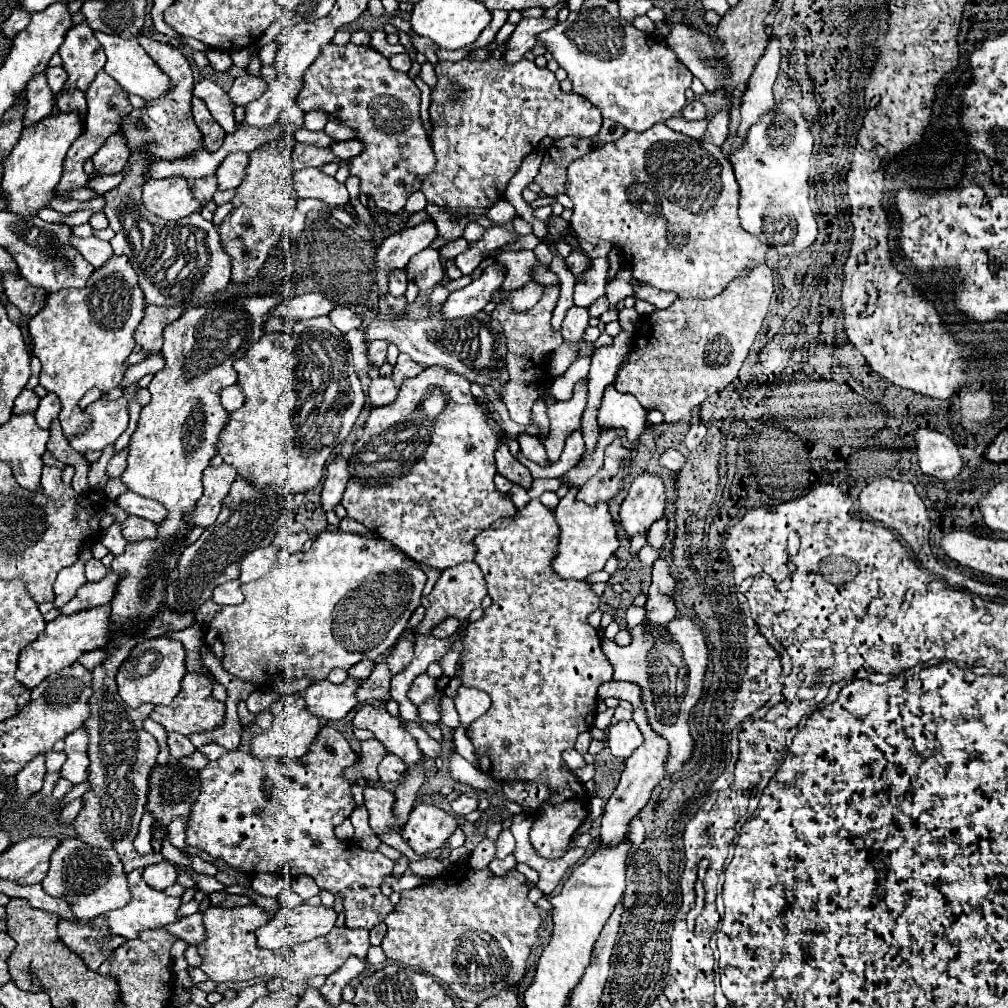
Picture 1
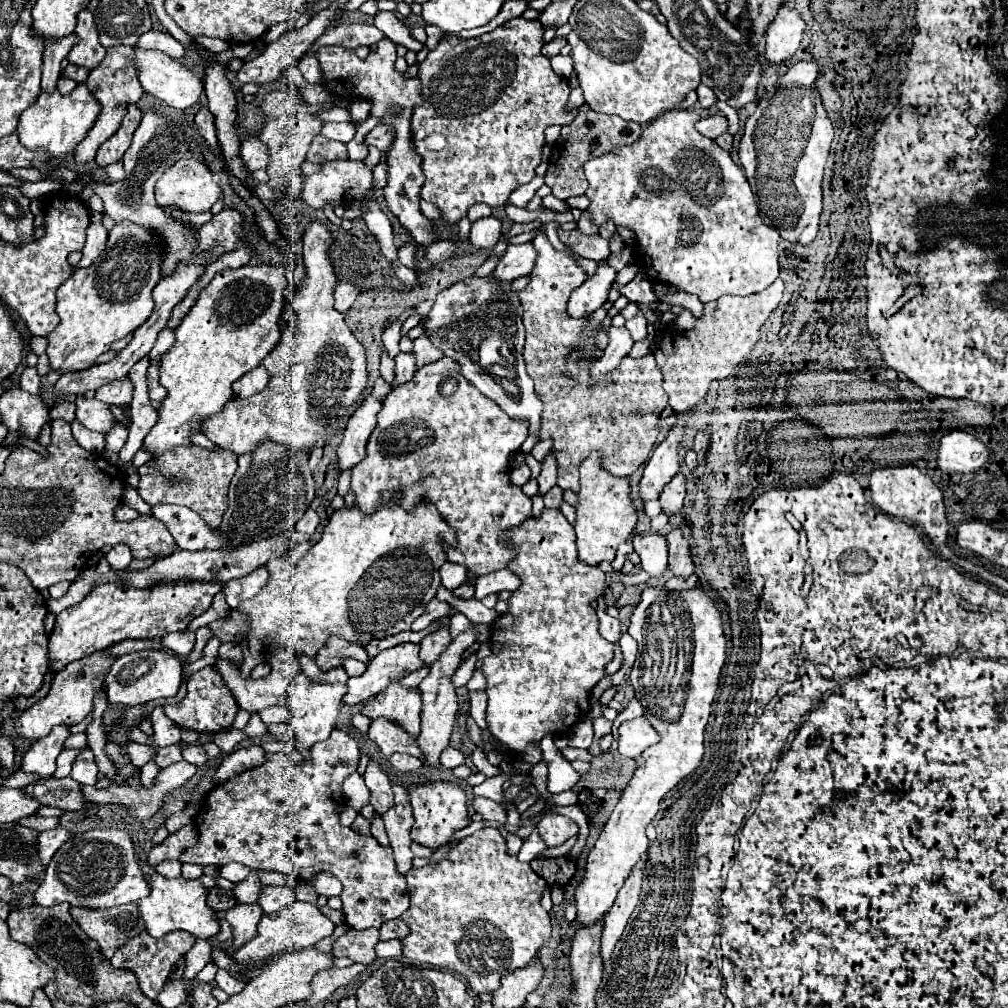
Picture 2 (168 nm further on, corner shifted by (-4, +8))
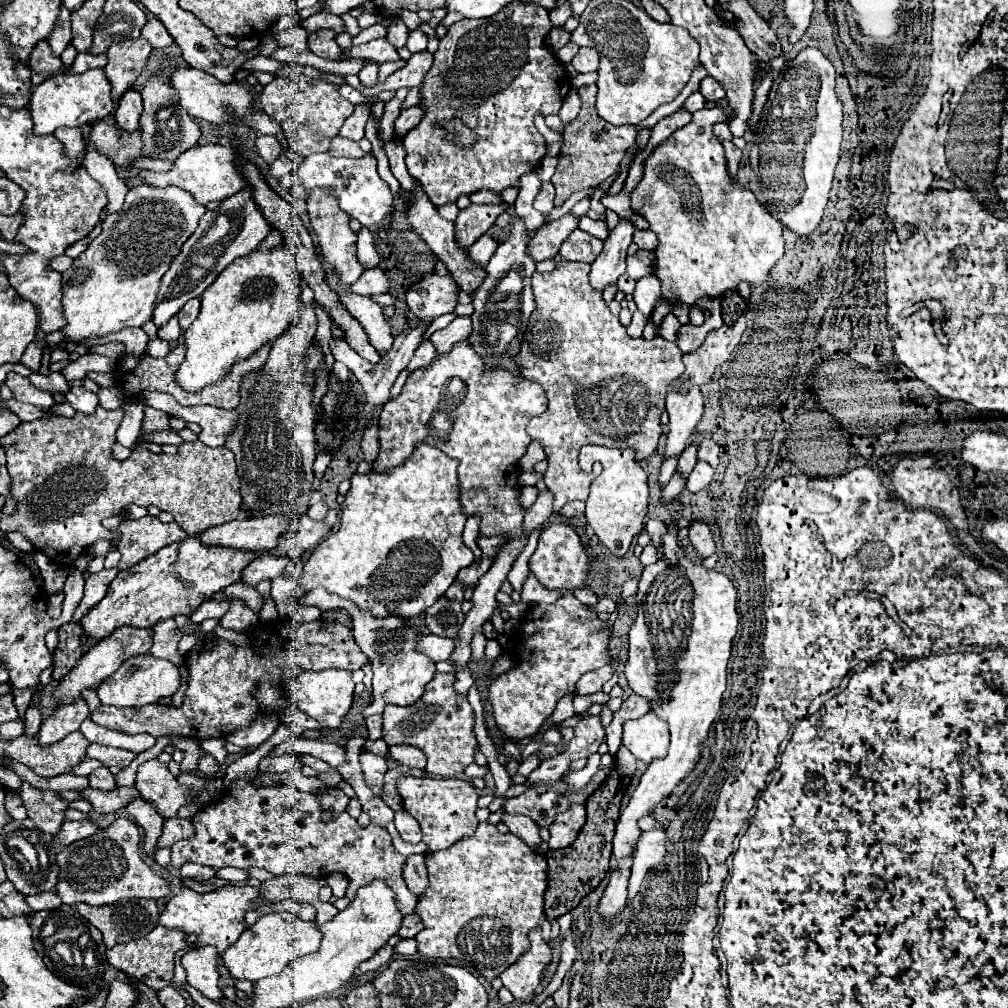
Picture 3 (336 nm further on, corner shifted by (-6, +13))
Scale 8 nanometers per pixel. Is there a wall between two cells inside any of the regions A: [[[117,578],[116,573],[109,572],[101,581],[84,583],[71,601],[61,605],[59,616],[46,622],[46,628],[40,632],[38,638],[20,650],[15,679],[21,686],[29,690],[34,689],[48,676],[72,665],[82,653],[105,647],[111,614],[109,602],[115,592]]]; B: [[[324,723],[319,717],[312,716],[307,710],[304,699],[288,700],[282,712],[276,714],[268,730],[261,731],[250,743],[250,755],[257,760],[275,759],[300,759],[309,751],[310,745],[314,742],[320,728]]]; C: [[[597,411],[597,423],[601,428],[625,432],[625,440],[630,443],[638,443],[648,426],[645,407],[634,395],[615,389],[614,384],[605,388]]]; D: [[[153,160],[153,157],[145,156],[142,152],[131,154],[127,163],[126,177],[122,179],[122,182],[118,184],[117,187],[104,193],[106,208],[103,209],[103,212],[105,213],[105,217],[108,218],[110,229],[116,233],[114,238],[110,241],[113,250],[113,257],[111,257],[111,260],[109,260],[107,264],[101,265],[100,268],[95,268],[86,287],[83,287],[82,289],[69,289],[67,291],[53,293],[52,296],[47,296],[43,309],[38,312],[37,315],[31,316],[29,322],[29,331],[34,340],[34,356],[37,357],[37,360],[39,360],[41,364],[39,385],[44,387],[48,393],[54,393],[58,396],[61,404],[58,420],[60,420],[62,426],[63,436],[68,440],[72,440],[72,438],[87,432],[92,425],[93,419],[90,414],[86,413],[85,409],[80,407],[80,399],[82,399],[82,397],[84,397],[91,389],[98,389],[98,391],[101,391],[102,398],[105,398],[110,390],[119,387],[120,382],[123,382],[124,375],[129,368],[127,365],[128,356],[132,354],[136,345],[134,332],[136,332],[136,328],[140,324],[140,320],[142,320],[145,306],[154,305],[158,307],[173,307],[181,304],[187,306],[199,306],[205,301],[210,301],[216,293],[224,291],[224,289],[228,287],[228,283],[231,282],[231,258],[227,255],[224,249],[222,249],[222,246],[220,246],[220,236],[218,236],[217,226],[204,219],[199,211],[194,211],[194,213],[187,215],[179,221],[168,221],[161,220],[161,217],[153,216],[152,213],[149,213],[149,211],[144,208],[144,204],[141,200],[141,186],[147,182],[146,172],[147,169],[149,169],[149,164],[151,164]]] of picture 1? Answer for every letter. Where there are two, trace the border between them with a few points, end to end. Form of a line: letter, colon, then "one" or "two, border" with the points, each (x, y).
A: two, border (108, 604), (101, 604), (93, 608), (86, 608), (72, 614), (59, 616)
B: one
C: one
D: two, border (113, 256), (124, 255), (129, 260), (136, 273), (136, 283), (145, 305)

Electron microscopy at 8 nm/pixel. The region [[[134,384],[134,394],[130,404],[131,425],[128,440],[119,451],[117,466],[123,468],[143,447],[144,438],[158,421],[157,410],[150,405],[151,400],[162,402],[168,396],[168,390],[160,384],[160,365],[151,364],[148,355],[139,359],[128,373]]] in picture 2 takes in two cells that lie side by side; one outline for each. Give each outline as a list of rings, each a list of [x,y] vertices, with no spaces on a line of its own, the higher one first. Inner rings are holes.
[[[148,355],[139,359],[130,369],[128,377],[134,384],[134,394],[130,404],[131,425],[129,426],[128,440],[119,451],[117,466],[123,468],[134,457],[134,454],[143,447],[144,438],[158,421],[157,410],[150,405],[151,397],[147,389],[147,370],[151,359]]]
[[[156,363],[147,370],[147,389],[151,400],[162,402],[168,396],[168,390],[160,384],[160,365]]]

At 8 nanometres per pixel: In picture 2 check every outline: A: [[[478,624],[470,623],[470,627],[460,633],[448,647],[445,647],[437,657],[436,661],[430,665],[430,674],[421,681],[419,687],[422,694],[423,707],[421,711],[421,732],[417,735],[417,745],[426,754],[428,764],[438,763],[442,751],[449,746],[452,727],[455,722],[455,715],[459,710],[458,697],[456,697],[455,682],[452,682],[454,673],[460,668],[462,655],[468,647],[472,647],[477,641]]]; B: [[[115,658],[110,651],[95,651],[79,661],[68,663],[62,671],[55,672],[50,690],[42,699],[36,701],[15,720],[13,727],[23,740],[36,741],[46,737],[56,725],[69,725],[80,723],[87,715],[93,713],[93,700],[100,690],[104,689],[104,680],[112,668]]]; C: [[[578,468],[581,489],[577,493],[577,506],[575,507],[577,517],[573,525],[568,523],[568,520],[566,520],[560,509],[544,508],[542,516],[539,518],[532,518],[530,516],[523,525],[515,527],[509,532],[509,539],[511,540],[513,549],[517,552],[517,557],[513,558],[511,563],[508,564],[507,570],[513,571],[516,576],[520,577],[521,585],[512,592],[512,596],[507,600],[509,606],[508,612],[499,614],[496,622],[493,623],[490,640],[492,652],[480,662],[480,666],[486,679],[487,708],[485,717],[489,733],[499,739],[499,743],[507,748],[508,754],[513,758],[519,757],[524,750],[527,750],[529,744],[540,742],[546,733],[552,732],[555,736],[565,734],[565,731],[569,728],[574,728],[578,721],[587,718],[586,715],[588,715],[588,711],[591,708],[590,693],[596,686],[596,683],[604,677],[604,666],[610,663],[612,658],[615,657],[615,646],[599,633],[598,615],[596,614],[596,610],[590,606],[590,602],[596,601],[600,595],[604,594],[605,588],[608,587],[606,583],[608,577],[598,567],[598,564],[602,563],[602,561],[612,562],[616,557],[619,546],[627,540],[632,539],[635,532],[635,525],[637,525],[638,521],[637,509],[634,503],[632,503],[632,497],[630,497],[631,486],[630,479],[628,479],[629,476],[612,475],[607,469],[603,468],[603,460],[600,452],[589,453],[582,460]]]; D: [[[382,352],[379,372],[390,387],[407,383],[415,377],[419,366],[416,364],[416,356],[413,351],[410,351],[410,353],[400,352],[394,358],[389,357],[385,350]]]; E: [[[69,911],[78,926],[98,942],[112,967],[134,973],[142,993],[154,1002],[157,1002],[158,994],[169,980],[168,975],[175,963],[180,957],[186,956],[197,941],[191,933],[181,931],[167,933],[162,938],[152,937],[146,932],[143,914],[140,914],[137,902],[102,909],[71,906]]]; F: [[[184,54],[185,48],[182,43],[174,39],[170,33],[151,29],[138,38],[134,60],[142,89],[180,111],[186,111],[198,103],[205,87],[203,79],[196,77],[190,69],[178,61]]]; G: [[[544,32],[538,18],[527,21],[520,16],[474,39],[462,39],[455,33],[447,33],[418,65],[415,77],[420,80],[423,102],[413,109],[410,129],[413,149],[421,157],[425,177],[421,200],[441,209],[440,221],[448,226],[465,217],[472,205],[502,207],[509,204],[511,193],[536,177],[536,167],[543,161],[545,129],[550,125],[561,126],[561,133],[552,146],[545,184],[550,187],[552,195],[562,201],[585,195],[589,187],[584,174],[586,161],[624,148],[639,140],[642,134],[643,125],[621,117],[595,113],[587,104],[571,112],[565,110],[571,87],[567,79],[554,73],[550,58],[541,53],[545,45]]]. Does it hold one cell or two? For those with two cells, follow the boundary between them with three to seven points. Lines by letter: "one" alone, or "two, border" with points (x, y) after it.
A: one
B: one
C: two, border (573, 525), (578, 558), (587, 564), (597, 566)
D: two, border (394, 358), (394, 372), (393, 386)
E: two, border (145, 932), (142, 931), (129, 939), (108, 959)
F: two, border (136, 47), (159, 50), (177, 60)
G: two, border (578, 109), (572, 119), (567, 124), (561, 126)

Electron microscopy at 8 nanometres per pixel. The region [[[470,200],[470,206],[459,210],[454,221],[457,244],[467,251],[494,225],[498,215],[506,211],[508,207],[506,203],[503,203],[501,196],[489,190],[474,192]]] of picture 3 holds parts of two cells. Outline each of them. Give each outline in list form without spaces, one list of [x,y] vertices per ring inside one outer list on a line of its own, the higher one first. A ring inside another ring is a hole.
[[[480,190],[474,192],[470,196],[472,204],[487,205],[487,204],[501,204],[503,200],[501,196],[494,194],[494,192],[489,192],[489,190]]]
[[[506,203],[501,204],[470,204],[467,208],[459,210],[454,221],[455,239],[459,247],[467,250],[488,231],[498,215],[507,210]]]

